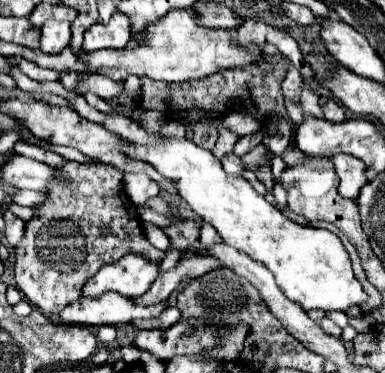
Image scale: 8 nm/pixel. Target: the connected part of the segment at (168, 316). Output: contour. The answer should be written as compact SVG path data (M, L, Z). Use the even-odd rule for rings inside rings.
M167 307L159 317L155 319L139 319L133 323L137 329L167 329L173 323L177 323L181 319L179 309L177 307Z

